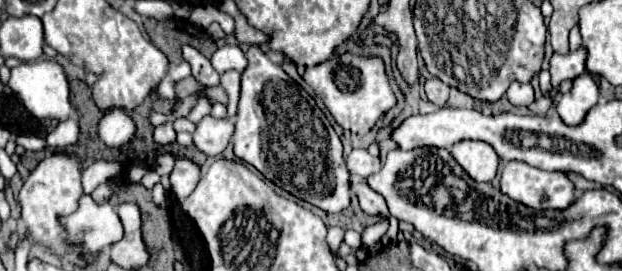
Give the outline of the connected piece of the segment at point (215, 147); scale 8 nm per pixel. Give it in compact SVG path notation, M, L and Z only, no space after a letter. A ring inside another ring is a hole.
M205 116L201 122L195 124L193 144L207 156L219 156L233 138L233 132L235 132L233 120Z

